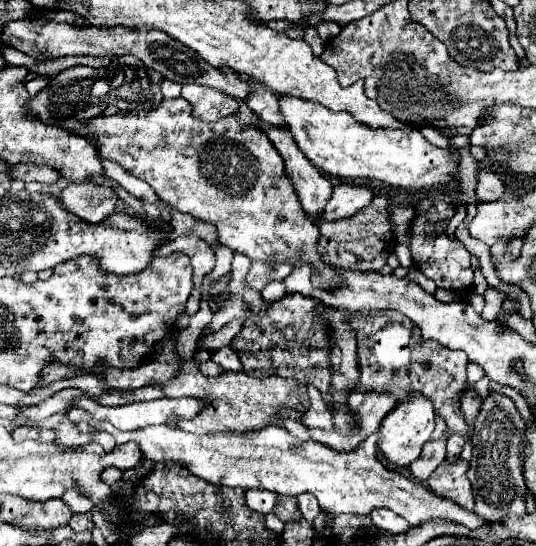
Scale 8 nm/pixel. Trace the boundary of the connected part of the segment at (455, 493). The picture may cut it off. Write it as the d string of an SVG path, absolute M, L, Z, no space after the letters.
M445 459L433 471L433 475L427 479L427 483L429 483L431 491L437 493L439 497L451 499L453 503L471 511L473 509L473 493L471 493L471 483L467 481L465 471L467 471L467 461Z

